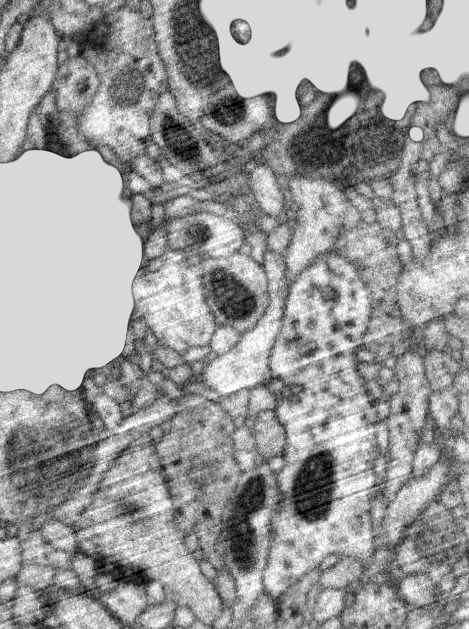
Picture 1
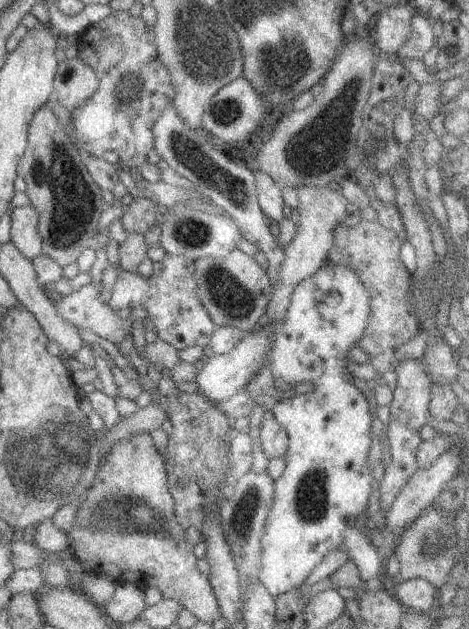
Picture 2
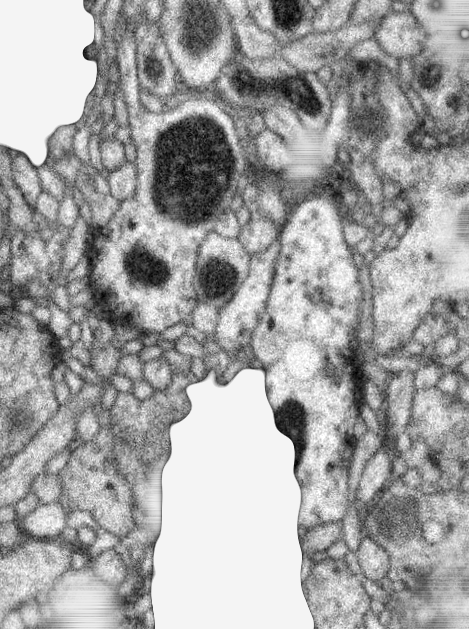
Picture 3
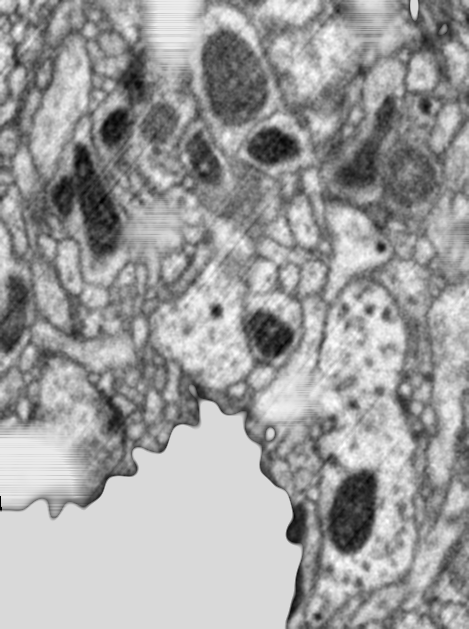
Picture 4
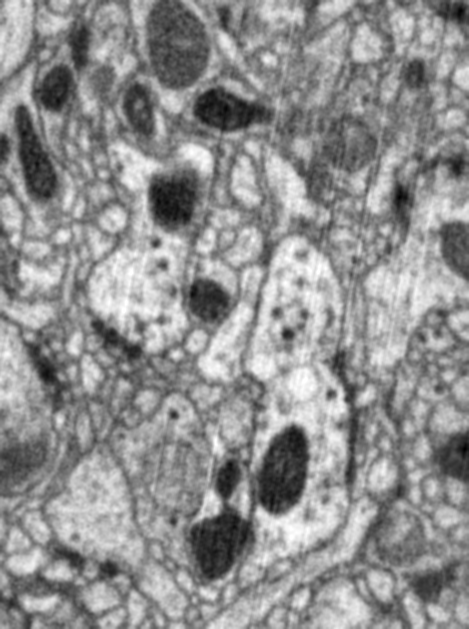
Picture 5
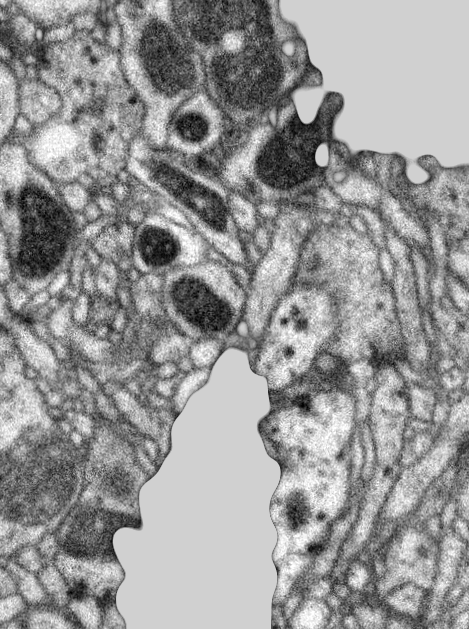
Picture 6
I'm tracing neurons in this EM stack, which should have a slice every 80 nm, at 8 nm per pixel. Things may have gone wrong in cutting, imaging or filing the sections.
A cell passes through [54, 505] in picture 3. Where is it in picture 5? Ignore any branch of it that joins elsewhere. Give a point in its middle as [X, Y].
[24, 565]

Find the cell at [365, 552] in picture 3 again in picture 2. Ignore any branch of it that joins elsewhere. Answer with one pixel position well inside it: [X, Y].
[415, 594]

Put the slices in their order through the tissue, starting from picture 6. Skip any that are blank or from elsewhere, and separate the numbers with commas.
6, 2, 1, 4, 5, 3

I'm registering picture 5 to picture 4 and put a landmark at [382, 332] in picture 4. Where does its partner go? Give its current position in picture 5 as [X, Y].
[319, 300]

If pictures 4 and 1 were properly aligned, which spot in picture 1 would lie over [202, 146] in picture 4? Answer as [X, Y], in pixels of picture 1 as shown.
[167, 110]

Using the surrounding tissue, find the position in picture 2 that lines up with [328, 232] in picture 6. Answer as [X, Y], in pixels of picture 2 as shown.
[356, 225]

